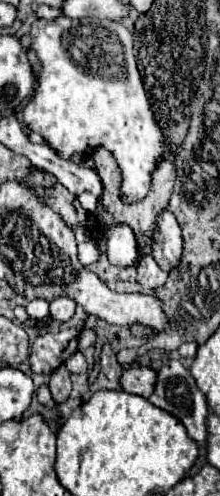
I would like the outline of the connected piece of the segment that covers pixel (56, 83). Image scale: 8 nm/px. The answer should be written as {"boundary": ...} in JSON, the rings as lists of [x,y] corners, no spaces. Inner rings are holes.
{"boundary":[[[59,16],[55,20],[35,20],[31,26],[33,48],[41,60],[41,76],[39,88],[33,94],[33,100],[23,110],[23,122],[31,132],[37,132],[45,138],[45,142],[63,158],[71,160],[73,154],[91,156],[97,148],[105,148],[113,154],[119,172],[121,172],[121,202],[135,204],[141,202],[149,190],[153,172],[159,168],[163,160],[173,152],[173,146],[167,142],[165,132],[159,128],[155,114],[151,110],[149,98],[143,88],[141,74],[137,70],[135,54],[133,54],[133,36],[121,22],[111,20],[73,20],[67,16]]]}

